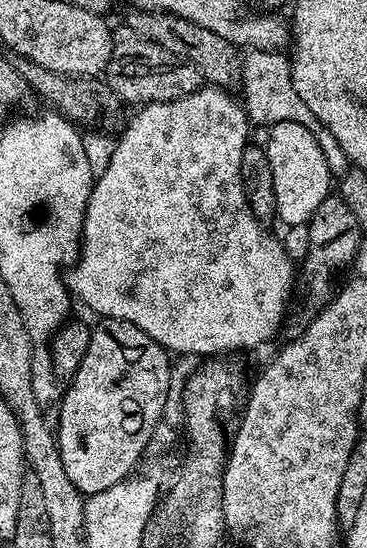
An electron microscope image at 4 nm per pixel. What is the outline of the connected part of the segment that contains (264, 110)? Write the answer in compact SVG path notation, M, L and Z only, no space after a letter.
M249 50L244 53L240 87L245 88L245 96L243 95L245 113L254 125L272 126L279 122L299 122L303 126L307 126L315 134L315 138L319 142L319 150L323 150L323 158L327 158L330 177L341 177L347 167L343 146L339 146L339 142L335 142L335 134L331 134L331 130L322 126L313 117L311 110L307 110L303 98L299 98L299 94L295 94L289 60L285 58L283 60L277 59L281 58L271 58L268 52Z

